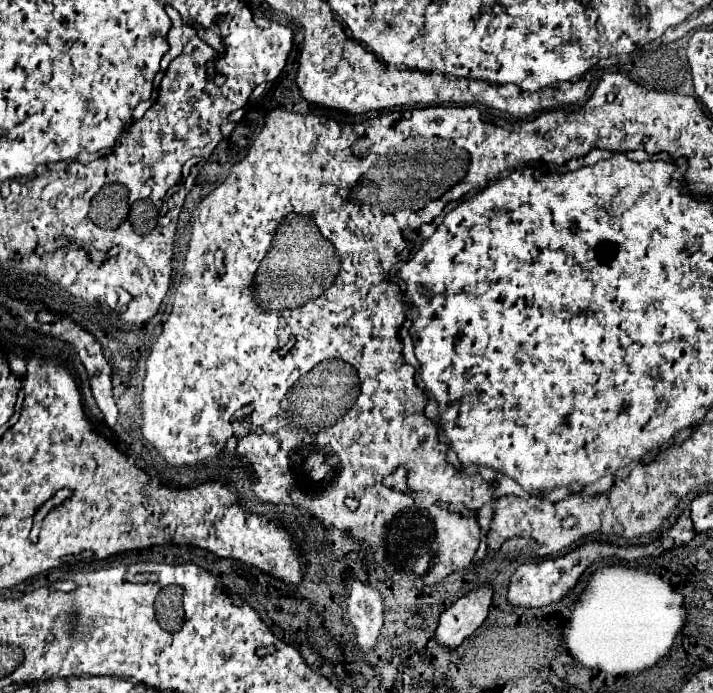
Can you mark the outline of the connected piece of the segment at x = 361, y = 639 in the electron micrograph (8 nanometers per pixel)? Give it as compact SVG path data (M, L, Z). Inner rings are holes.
M354 583L348 597L348 617L354 627L358 647L368 653L376 647L382 629L382 597L380 593L364 583Z

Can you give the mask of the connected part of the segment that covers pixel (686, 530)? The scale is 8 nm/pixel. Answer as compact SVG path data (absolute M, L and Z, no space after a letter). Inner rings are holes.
M684 511L684 515L676 521L676 525L672 529L668 529L668 533L664 533L668 537L672 537L676 541L676 545L688 545L692 539L694 539L694 525L692 525L692 519L690 519L690 513Z

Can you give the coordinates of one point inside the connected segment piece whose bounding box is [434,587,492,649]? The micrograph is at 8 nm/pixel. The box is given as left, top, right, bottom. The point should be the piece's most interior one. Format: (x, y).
(459, 621)

